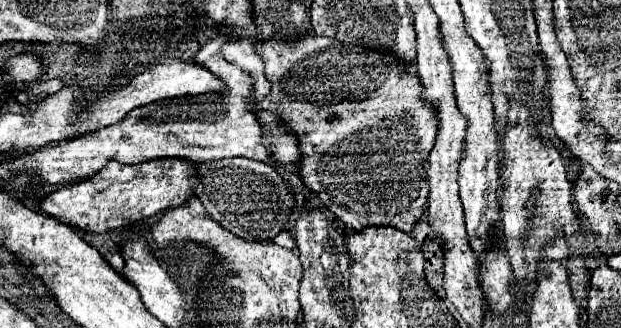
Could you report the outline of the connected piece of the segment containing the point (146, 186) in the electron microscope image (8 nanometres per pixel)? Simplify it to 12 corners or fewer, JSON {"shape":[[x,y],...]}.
{"shape":[[109,161],[39,207],[103,233],[183,205],[195,165]]}

